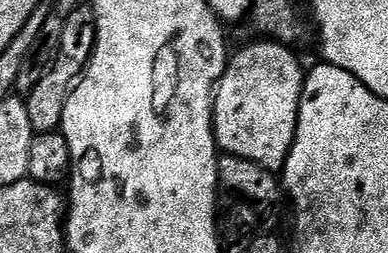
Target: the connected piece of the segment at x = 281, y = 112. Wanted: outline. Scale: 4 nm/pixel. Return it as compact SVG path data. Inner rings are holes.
M257 39L226 62L226 70L214 91L214 140L223 154L243 157L271 171L281 170L296 135L298 108L302 98L304 68L293 48L277 41Z

